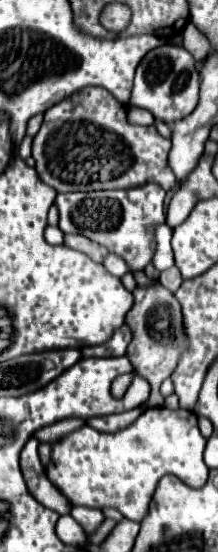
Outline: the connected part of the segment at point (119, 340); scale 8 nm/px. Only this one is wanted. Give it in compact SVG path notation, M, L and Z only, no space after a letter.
M124 323L114 335L112 339L108 339L106 343L102 345L92 345L92 347L84 347L82 349L82 355L84 358L101 358L101 357L122 357L126 355L126 349L130 345L130 327Z

